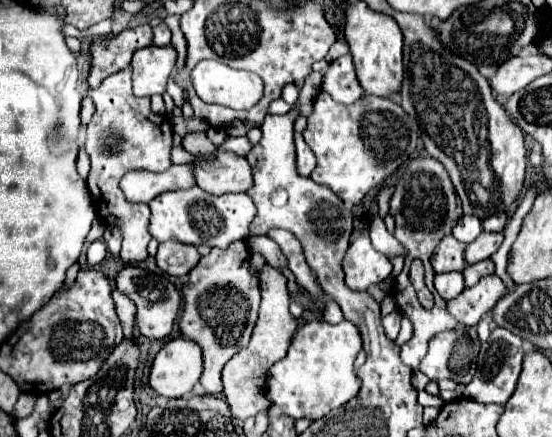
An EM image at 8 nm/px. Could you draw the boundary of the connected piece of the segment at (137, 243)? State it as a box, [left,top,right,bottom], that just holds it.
[87,70,171,262]

